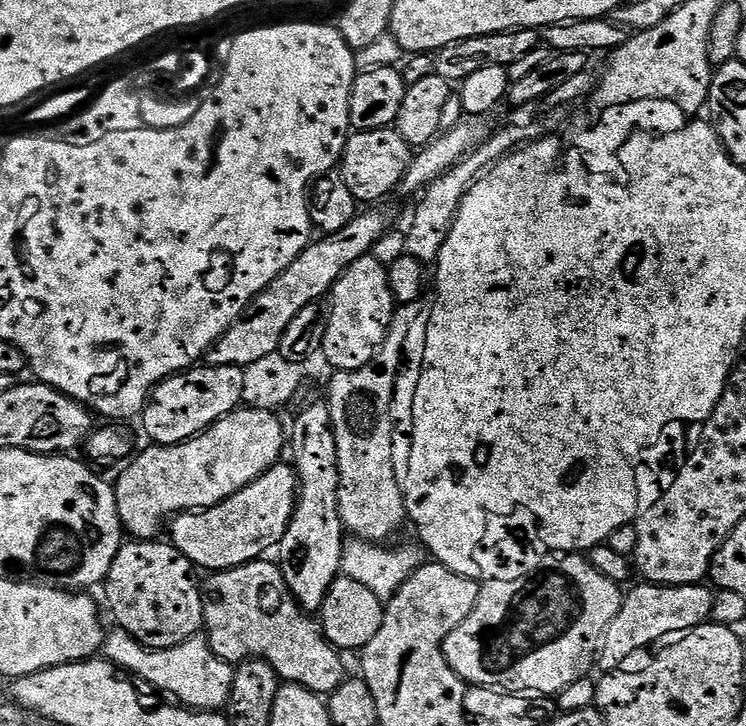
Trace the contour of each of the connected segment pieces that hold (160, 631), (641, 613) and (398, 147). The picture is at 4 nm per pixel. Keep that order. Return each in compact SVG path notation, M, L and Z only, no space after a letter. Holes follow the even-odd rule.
M163 539L138 540L135 542L121 543L118 554L108 571L108 577L104 579L102 591L112 616L116 619L115 627L121 632L128 632L143 644L145 648L173 648L182 642L186 642L191 636L201 635L204 627L204 611L202 602L204 594L201 581L196 581L198 569L195 564L186 558L170 542L163 544Z
M649 584L640 585L625 595L618 614L604 631L602 647L598 653L598 668L607 674L617 671L635 652L651 646L663 636L675 637L677 634L690 632L705 623L712 615L711 587L699 584ZM676 632L676 633L675 633Z
M395 127L369 132L353 131L340 155L338 171L356 201L364 206L372 206L380 202L383 196L399 189L413 155L414 150L396 132Z

